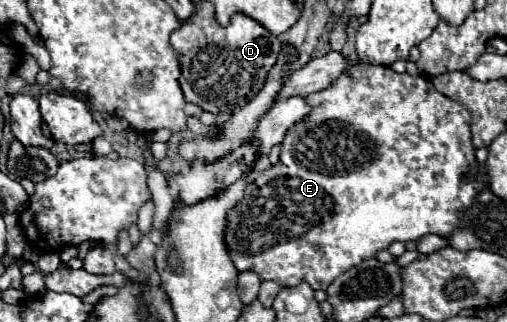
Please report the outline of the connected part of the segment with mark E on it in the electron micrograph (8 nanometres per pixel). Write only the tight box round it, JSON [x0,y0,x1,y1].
[225,62,489,290]

